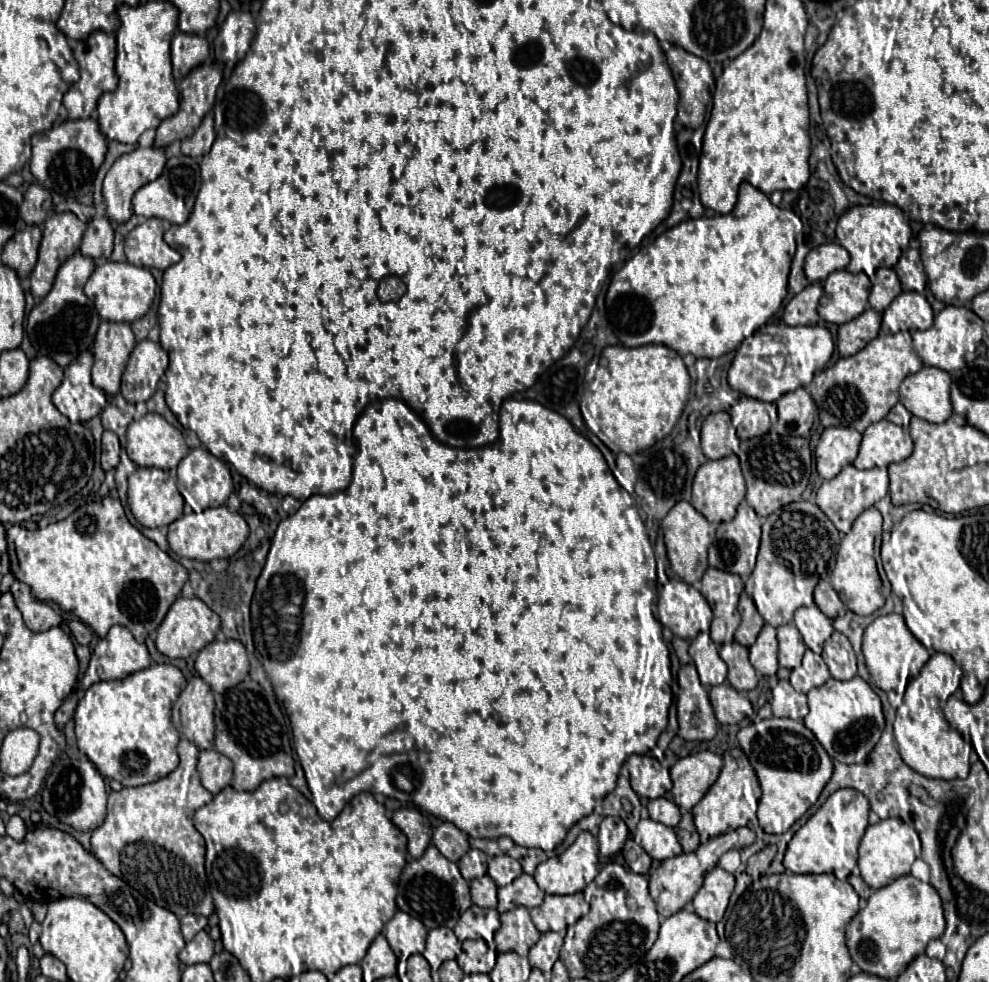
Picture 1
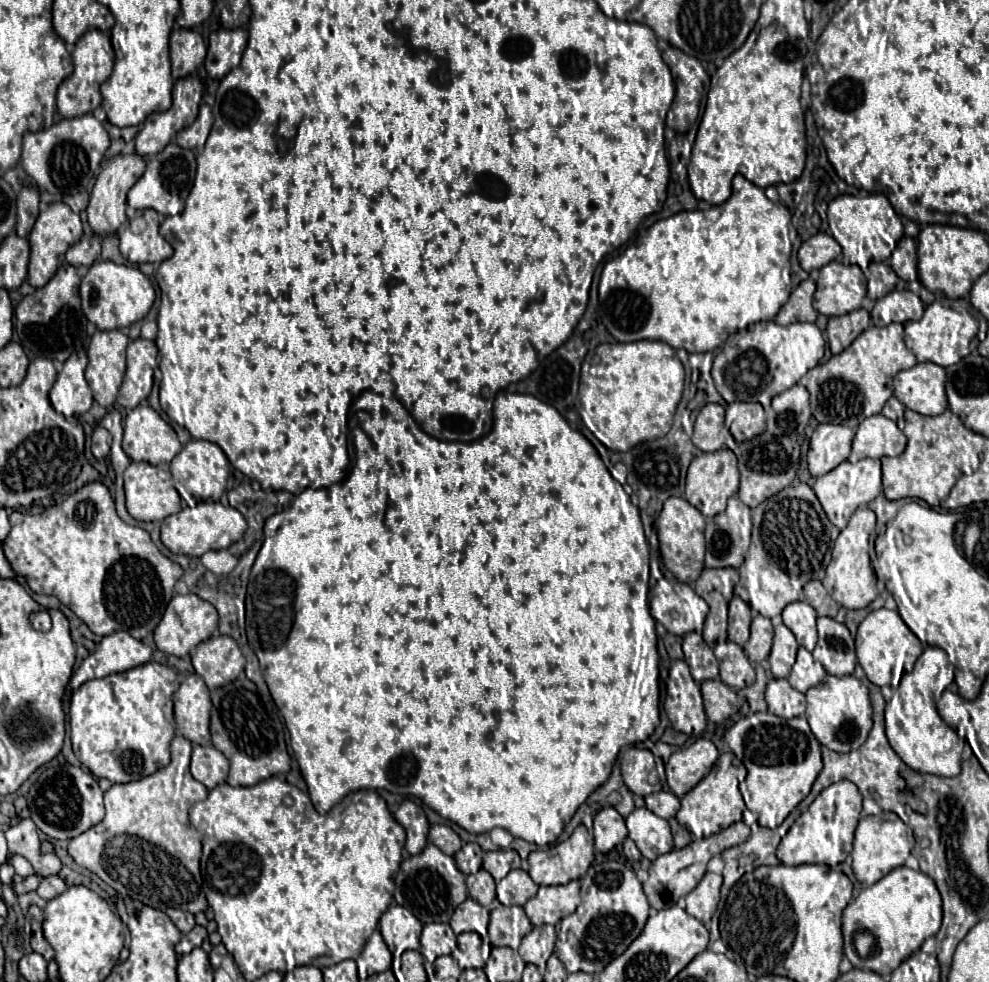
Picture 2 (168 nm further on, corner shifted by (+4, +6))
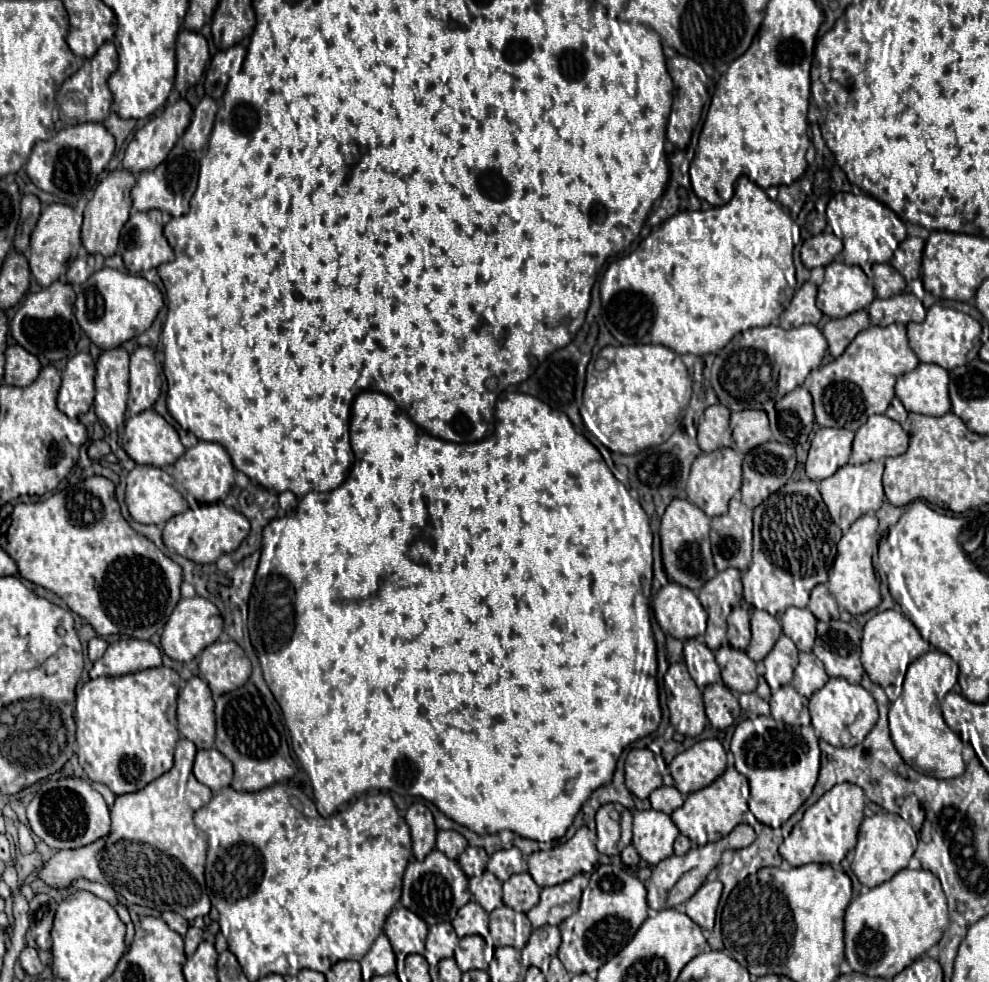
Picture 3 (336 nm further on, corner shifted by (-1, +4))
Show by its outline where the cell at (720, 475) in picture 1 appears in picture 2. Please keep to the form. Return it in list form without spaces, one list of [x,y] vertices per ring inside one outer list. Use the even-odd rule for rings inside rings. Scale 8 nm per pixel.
[[[719,450],[711,454],[699,454],[689,466],[687,472],[687,490],[685,498],[691,506],[695,506],[705,518],[717,516],[727,506],[727,498],[735,496],[739,490],[739,470],[737,470],[737,458],[731,450]]]

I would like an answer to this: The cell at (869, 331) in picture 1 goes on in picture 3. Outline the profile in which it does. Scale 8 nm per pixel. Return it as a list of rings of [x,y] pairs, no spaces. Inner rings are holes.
[[[860,310],[860,312],[854,312],[842,320],[830,320],[822,334],[824,338],[828,340],[828,350],[834,358],[838,358],[846,346],[854,340],[854,336],[862,330],[870,328],[870,320],[868,320],[868,312],[866,310]]]

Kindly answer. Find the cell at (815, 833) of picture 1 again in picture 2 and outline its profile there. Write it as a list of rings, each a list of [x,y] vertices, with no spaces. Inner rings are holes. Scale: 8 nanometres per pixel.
[[[849,780],[835,782],[827,786],[813,804],[795,820],[789,832],[781,838],[777,848],[777,858],[787,866],[799,864],[827,864],[837,868],[851,852],[853,832],[861,814],[861,794],[857,786]]]

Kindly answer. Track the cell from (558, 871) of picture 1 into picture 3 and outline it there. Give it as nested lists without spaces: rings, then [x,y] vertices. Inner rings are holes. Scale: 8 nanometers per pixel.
[[[582,826],[568,842],[548,850],[534,852],[528,858],[528,872],[540,888],[562,884],[576,874],[590,872],[598,862],[596,832]]]

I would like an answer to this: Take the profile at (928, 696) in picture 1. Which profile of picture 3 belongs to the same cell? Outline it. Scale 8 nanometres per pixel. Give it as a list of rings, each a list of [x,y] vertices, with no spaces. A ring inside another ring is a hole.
[[[930,650],[908,666],[904,690],[900,698],[890,704],[890,736],[898,754],[916,772],[932,778],[956,778],[964,774],[966,769],[966,763],[962,760],[964,742],[948,728],[940,712],[940,704],[957,683],[958,674],[958,665],[948,654]]]

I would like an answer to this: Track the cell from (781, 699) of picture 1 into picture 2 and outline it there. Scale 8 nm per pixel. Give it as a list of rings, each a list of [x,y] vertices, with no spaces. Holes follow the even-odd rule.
[[[775,678],[767,684],[765,700],[769,704],[769,712],[781,718],[795,718],[805,712],[805,694],[791,688],[783,678]]]

